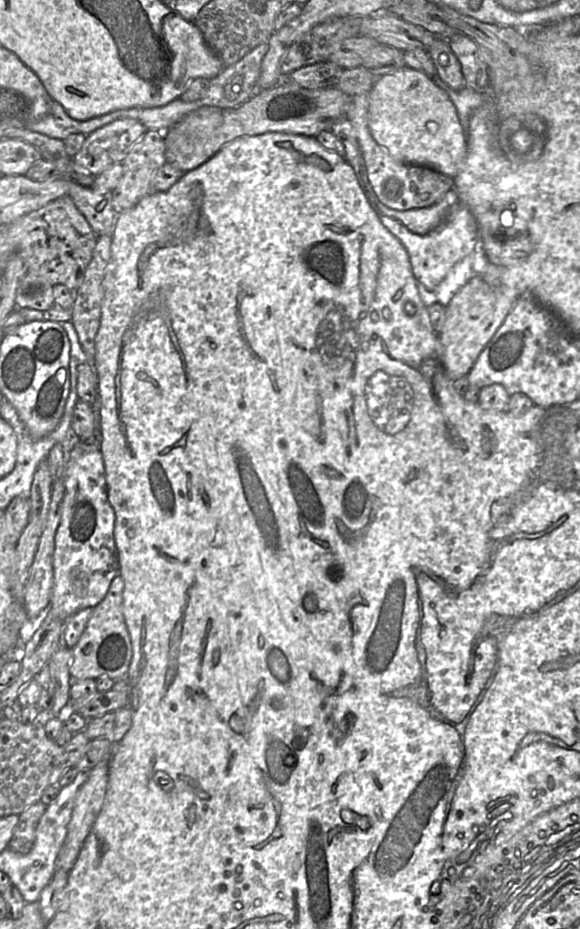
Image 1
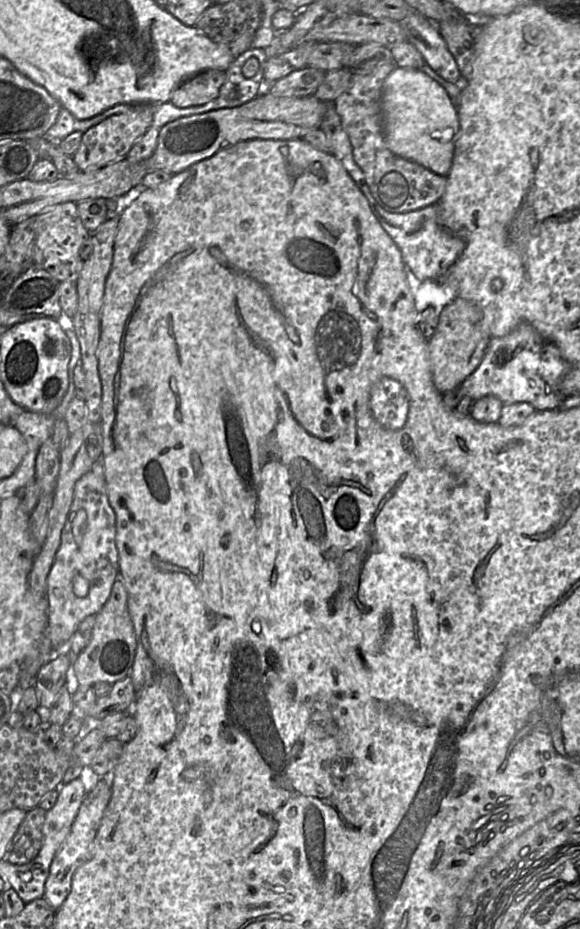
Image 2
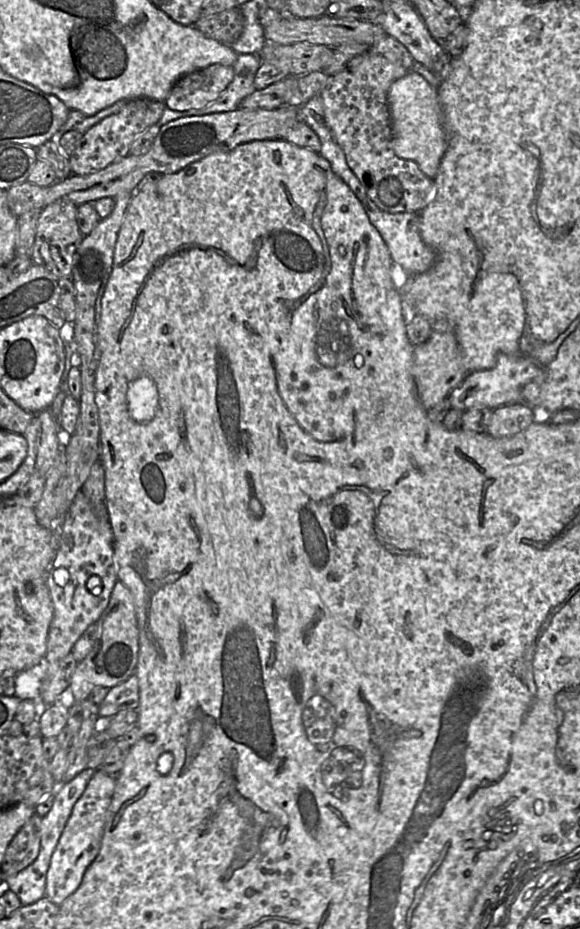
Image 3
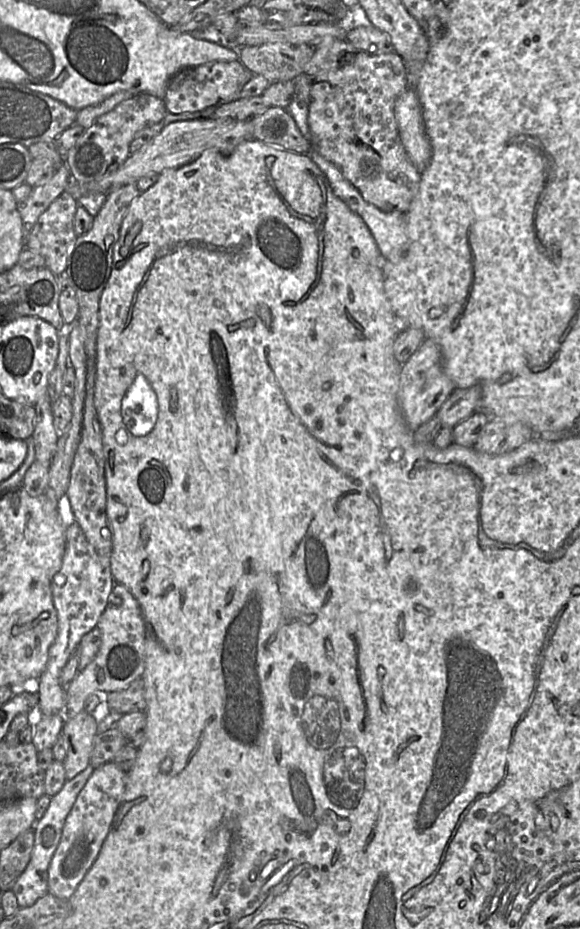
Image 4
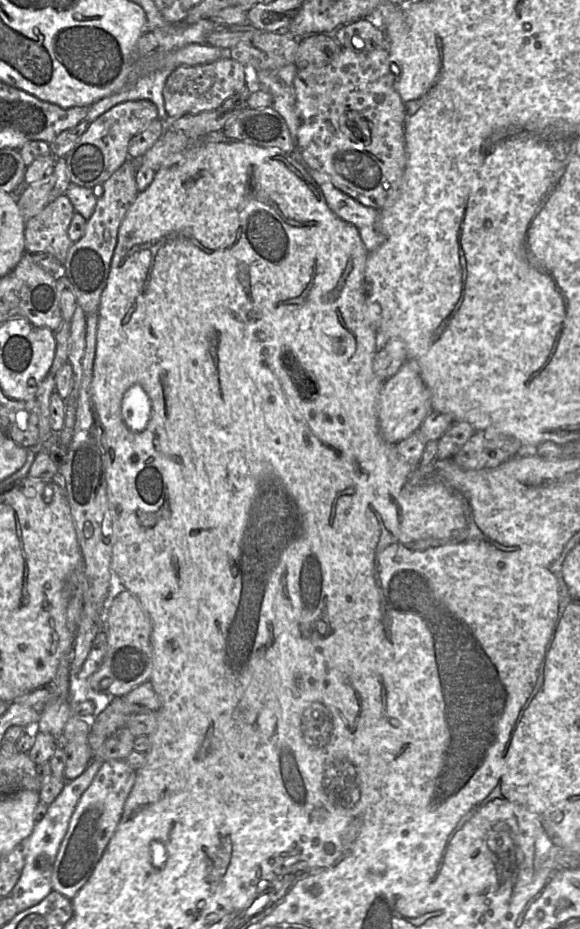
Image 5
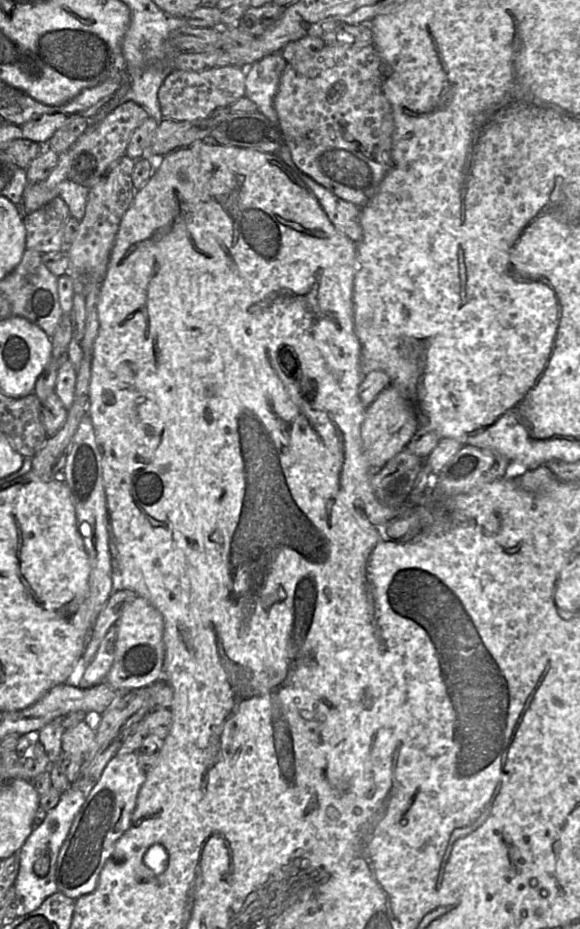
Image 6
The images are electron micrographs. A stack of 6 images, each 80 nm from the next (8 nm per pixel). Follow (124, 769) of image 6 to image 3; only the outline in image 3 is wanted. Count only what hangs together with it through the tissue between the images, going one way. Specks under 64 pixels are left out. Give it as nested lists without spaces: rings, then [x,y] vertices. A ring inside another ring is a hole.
[[[95,770],[83,794],[72,809],[52,854],[47,872],[45,897],[58,906],[79,888],[87,869],[100,851],[115,788],[116,777],[103,771]]]

